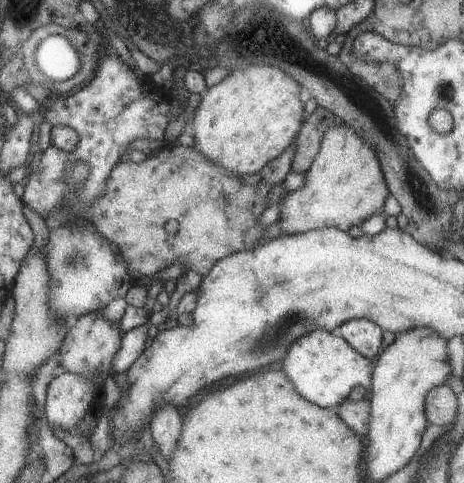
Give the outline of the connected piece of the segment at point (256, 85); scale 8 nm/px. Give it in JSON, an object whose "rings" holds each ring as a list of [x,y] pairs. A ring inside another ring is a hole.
{"rings":[[[256,66],[230,73],[230,77],[225,77],[202,94],[191,128],[195,147],[208,161],[224,167],[234,177],[259,173],[266,163],[276,159],[295,143],[305,122],[303,120],[305,104],[300,99],[300,91],[302,85],[280,67]]]}

